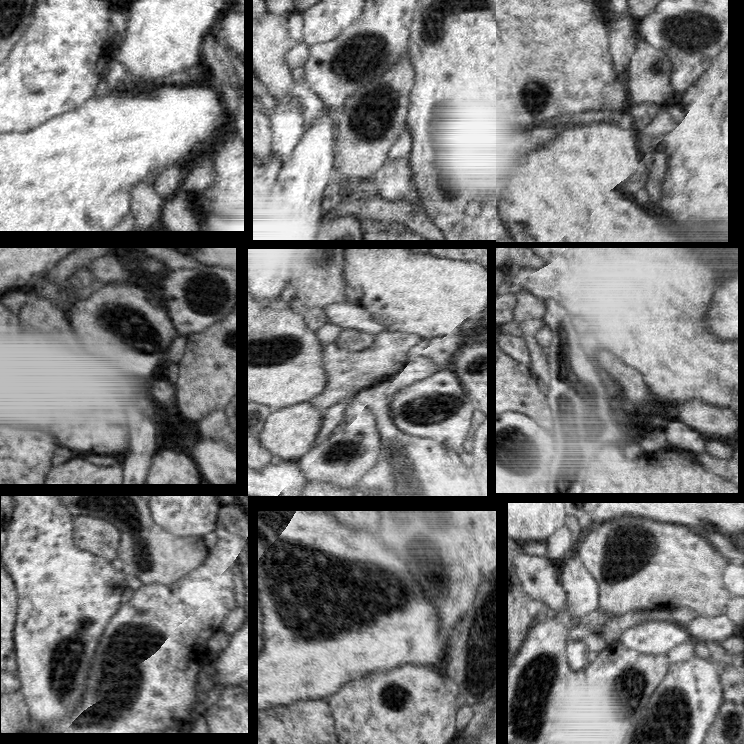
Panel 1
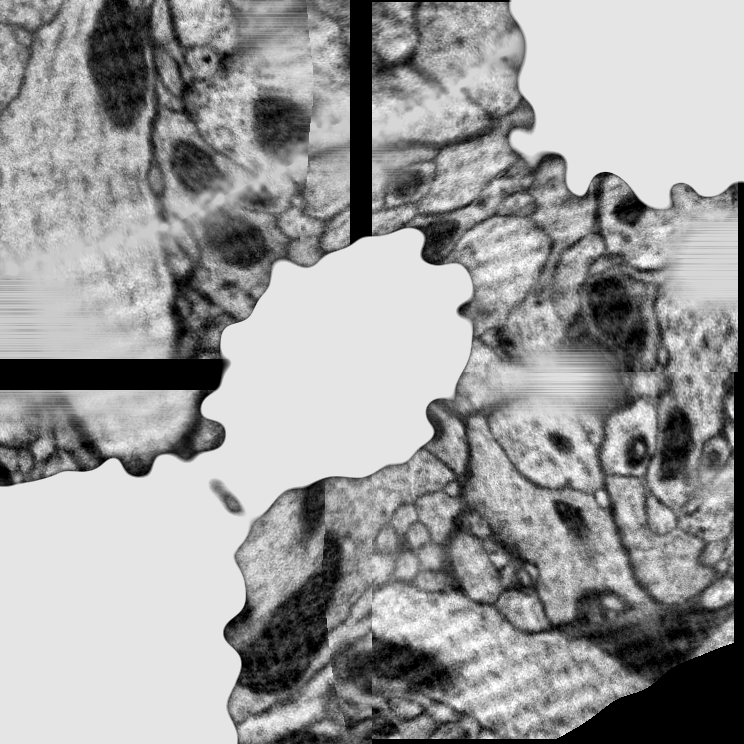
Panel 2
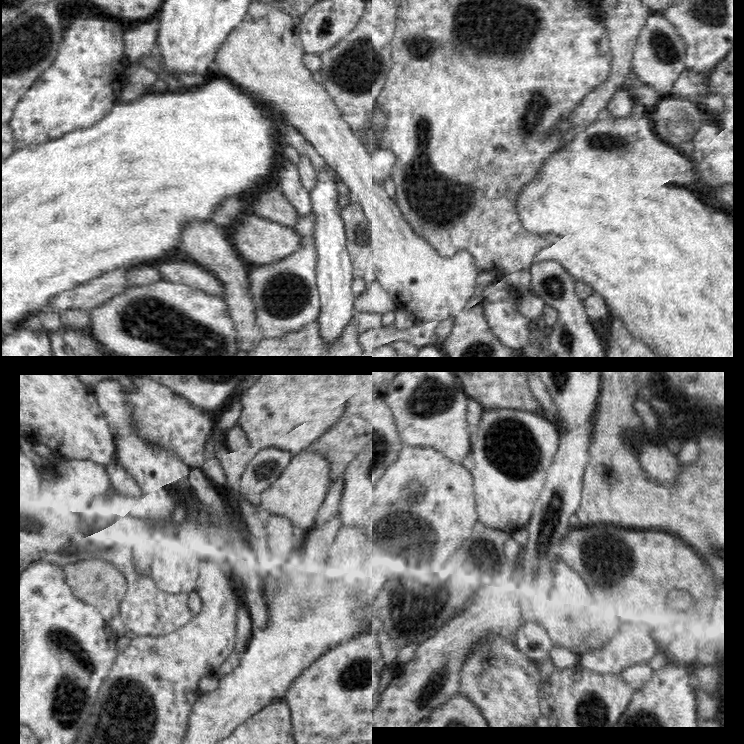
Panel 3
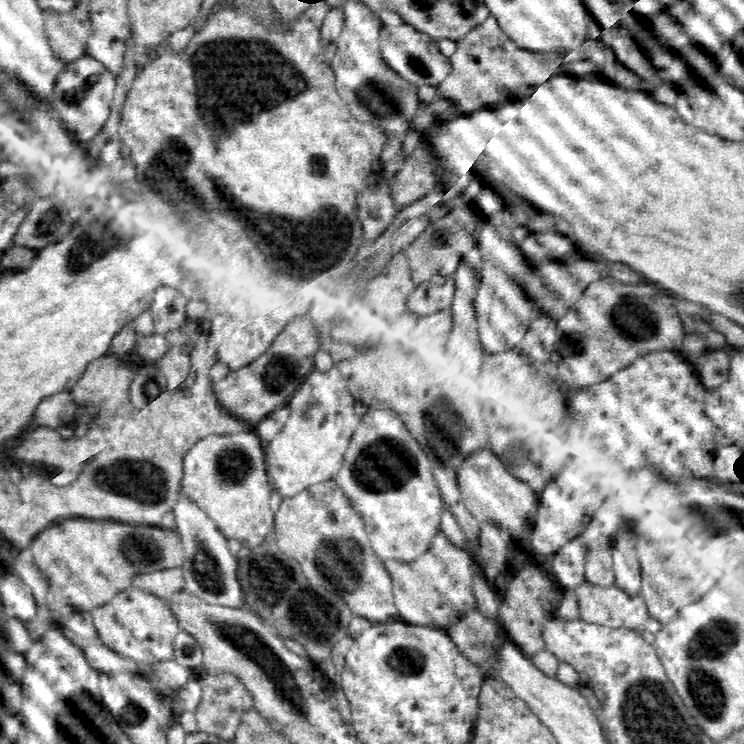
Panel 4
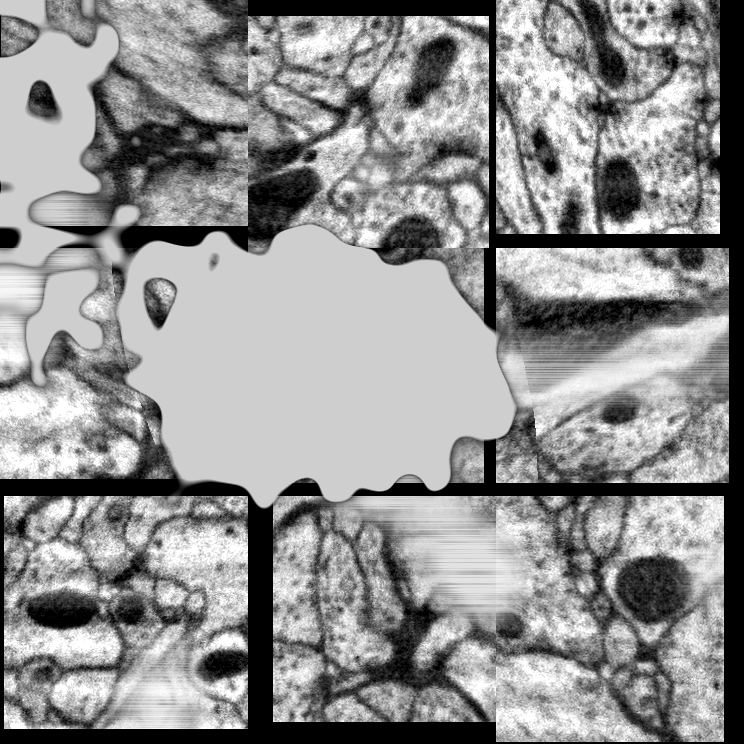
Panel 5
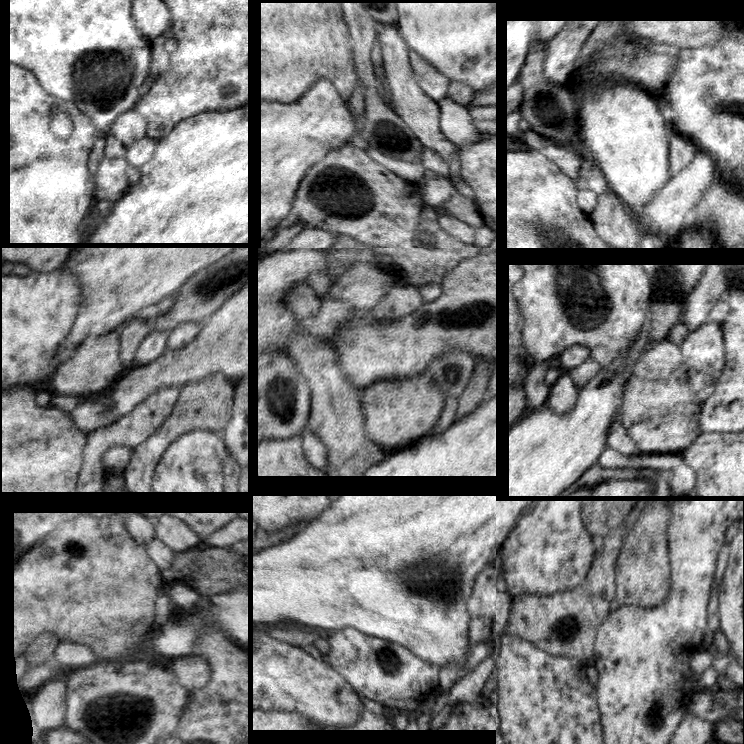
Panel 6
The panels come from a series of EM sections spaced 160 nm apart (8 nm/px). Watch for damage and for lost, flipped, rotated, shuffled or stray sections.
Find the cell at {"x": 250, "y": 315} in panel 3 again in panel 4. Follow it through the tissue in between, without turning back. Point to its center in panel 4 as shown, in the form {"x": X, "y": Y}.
{"x": 539, "y": 342}

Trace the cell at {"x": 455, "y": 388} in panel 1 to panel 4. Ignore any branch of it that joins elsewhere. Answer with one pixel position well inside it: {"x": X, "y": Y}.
{"x": 311, "y": 449}

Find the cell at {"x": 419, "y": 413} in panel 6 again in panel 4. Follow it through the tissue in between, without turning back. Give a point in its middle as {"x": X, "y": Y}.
{"x": 493, "y": 497}

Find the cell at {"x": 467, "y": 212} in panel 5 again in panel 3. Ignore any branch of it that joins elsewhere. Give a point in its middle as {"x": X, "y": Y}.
{"x": 633, "y": 646}

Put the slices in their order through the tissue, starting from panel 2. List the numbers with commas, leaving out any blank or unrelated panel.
2, 4, 3, 1, 5, 6

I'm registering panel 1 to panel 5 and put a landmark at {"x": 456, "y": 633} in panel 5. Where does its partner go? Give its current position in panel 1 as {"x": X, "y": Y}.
{"x": 170, "y": 400}

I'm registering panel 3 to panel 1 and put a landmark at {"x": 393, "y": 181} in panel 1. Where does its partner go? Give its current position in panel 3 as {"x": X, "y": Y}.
{"x": 388, "y": 176}

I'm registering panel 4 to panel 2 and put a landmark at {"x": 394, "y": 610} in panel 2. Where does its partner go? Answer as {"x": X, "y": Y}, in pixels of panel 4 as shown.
{"x": 119, "y": 289}

